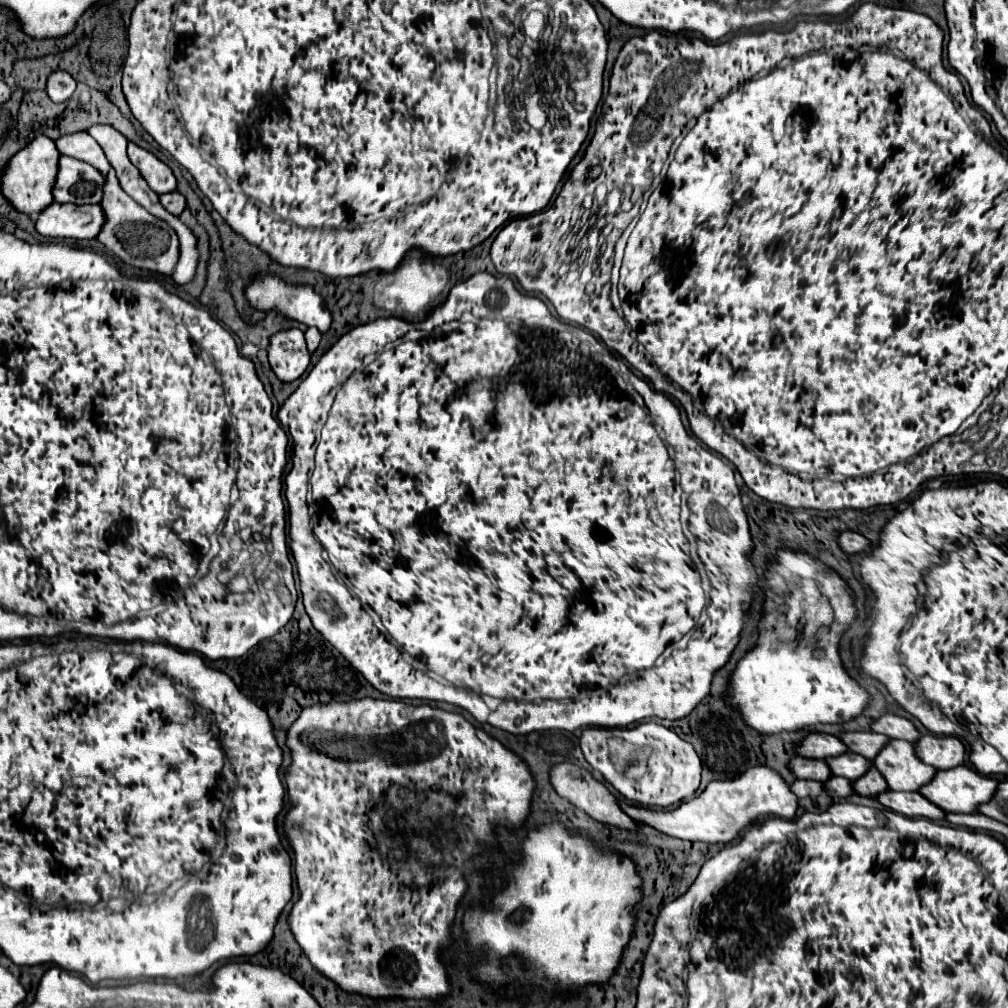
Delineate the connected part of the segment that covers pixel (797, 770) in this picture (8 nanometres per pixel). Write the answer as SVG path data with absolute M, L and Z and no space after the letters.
M792 757L788 763L790 771L798 779L812 779L812 781L826 781L832 777L828 773L828 765L824 765L822 759L806 759L806 757Z

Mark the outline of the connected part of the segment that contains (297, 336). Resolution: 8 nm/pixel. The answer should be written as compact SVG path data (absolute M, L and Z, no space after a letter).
M288 329L272 335L268 347L268 359L272 371L280 381L290 383L298 379L310 363L304 333L300 329Z

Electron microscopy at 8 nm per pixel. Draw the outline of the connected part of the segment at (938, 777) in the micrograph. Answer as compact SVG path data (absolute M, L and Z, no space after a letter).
M960 765L948 771L938 771L932 781L918 791L946 813L976 813L976 805L992 799L996 785L998 781Z

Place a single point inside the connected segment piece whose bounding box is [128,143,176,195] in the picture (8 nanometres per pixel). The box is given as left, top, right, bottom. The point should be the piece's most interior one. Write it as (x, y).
(159, 176)

